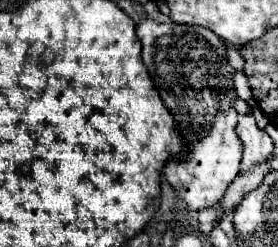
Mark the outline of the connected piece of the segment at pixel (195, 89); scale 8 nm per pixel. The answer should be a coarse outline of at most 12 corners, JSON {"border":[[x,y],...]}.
{"border":[[142,17],[142,61],[190,149],[164,177],[186,209],[238,175],[234,69],[206,27]]}

